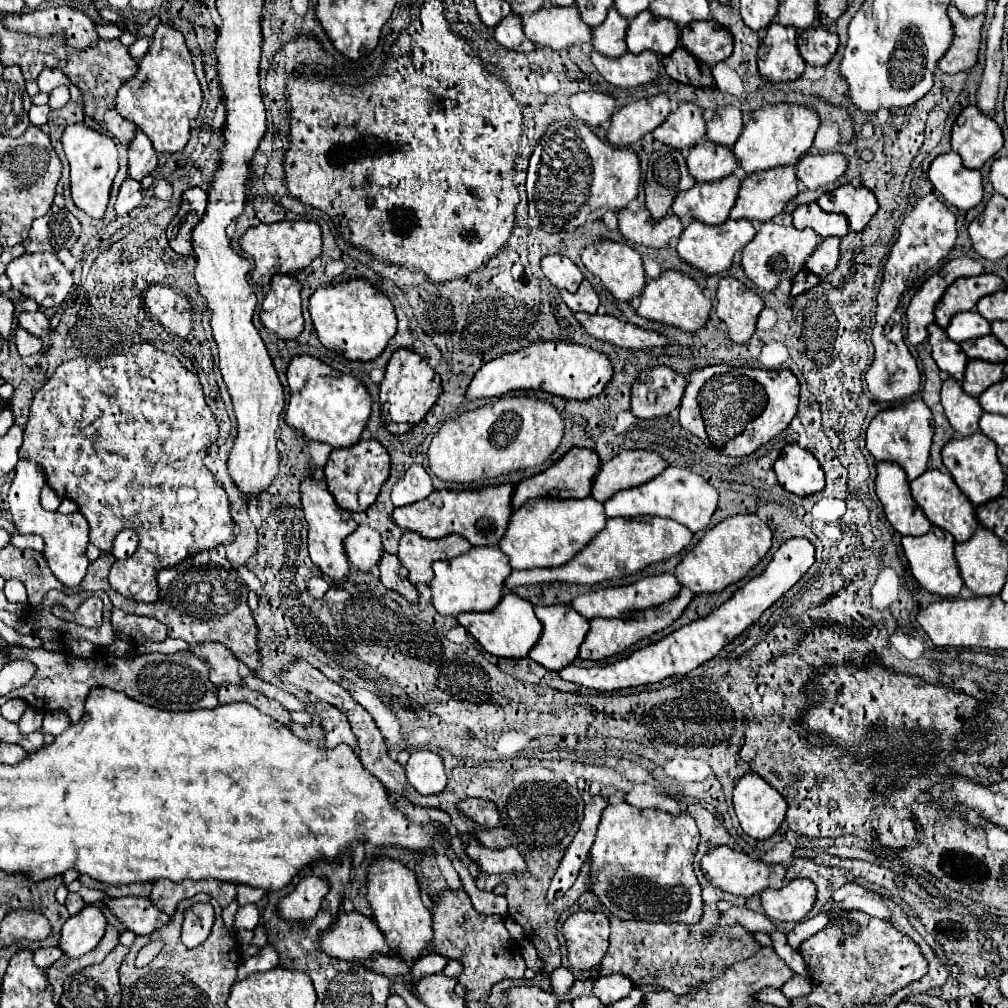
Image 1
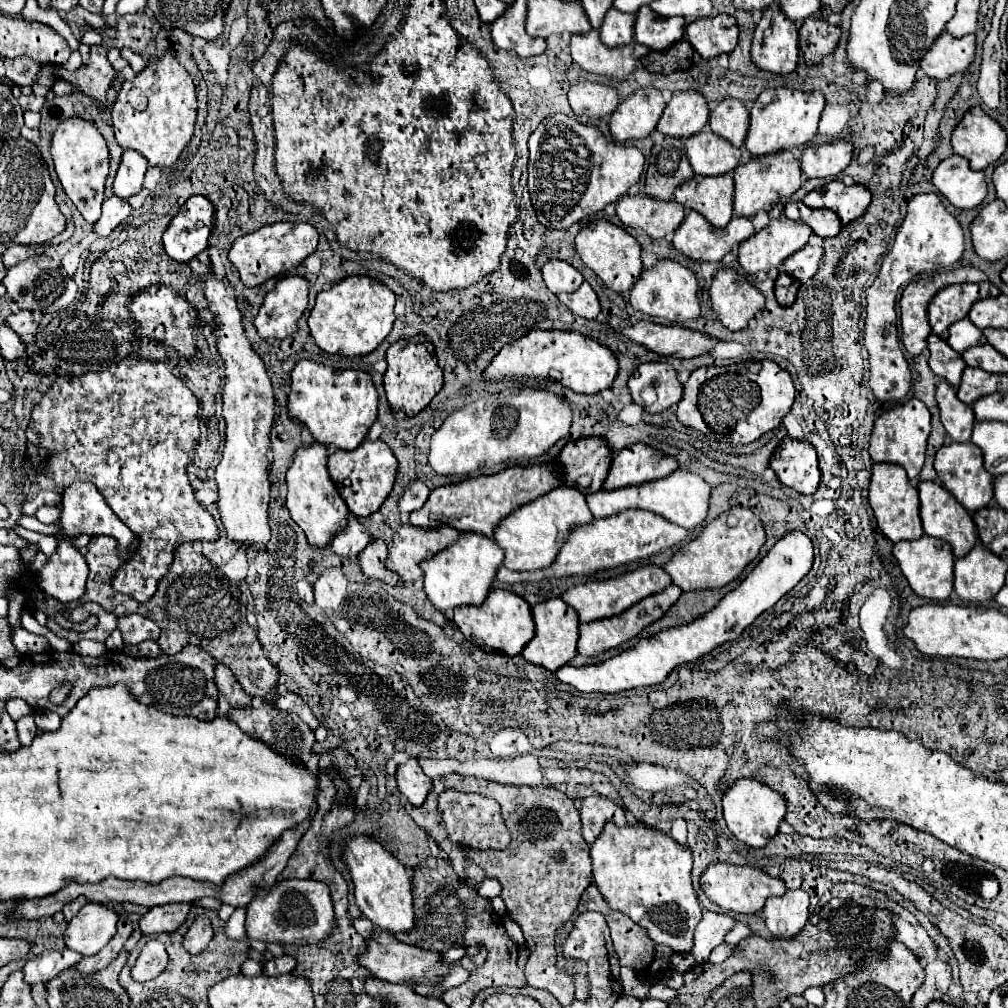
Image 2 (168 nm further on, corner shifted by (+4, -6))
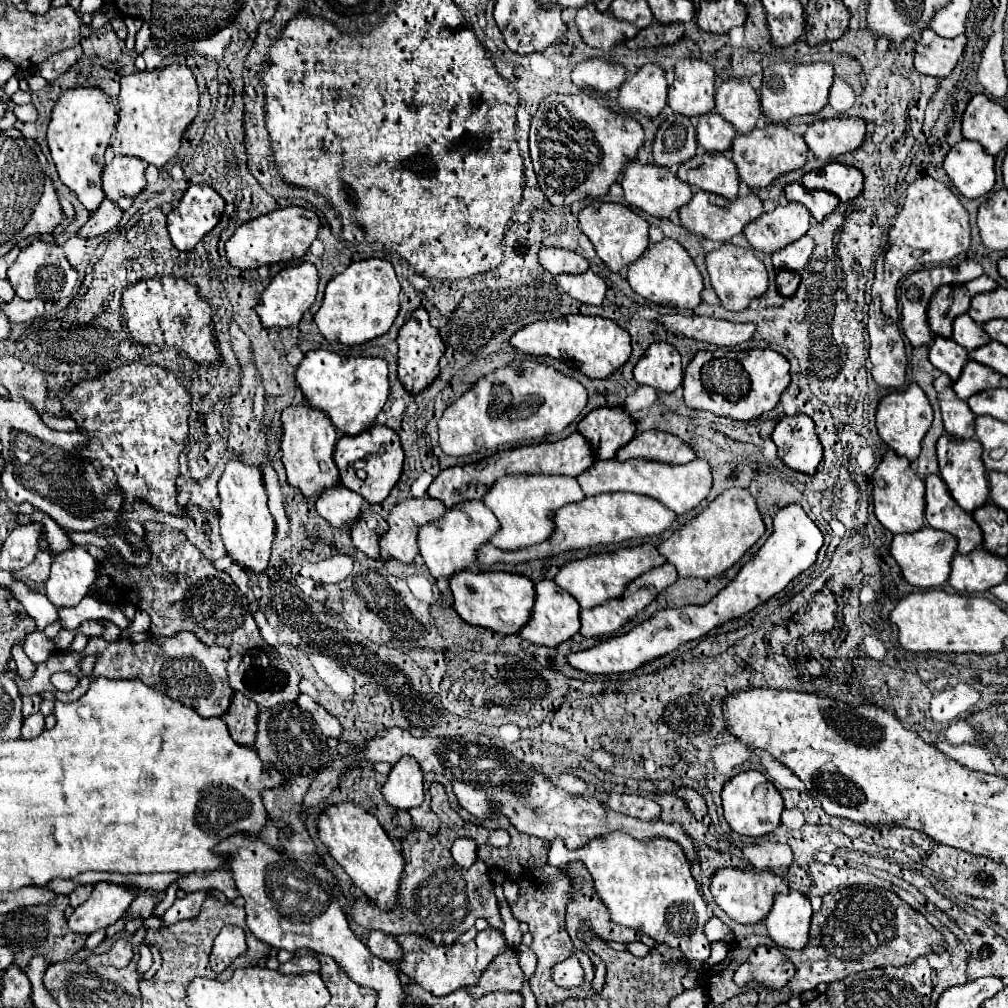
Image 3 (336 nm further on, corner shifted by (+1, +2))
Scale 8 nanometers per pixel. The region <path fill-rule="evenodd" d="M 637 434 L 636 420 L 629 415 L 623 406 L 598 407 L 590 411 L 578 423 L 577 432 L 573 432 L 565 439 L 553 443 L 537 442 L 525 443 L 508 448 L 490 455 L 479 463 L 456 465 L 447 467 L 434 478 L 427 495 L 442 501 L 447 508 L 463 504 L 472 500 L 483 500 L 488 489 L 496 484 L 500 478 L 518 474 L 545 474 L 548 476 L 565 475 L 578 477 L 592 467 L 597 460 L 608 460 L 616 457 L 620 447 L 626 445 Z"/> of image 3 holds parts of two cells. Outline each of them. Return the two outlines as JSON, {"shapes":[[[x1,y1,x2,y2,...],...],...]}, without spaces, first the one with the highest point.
{"shapes":[[[623,406,598,407,583,417,577,432,591,443,597,460,613,459,618,449,637,434,636,420]],[[573,432,565,439,554,441,553,443,537,442,525,443,516,447,508,448,490,455,479,463,468,463,467,465,456,465,447,467,434,478,427,495,442,501,447,508,454,505,463,504,472,500,483,500,488,489,496,484,500,478,508,475,518,474,545,474,548,476,565,475,567,477,578,477,592,467,596,462,596,455,591,443,579,432]]]}

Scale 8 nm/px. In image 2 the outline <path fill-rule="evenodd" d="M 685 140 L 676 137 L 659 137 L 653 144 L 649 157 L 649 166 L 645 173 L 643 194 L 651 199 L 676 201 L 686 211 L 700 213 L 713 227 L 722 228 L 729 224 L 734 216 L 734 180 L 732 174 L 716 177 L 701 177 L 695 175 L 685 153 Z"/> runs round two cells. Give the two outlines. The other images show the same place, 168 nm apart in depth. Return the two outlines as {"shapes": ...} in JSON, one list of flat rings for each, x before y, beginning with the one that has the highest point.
{"shapes":[[[665,136,653,144,645,173,644,195,662,201,674,200,677,187,695,176,685,153,685,140]],[[732,174,716,177,695,175,674,193,674,201,686,211,700,213,713,227,722,228,734,216,734,180]]]}

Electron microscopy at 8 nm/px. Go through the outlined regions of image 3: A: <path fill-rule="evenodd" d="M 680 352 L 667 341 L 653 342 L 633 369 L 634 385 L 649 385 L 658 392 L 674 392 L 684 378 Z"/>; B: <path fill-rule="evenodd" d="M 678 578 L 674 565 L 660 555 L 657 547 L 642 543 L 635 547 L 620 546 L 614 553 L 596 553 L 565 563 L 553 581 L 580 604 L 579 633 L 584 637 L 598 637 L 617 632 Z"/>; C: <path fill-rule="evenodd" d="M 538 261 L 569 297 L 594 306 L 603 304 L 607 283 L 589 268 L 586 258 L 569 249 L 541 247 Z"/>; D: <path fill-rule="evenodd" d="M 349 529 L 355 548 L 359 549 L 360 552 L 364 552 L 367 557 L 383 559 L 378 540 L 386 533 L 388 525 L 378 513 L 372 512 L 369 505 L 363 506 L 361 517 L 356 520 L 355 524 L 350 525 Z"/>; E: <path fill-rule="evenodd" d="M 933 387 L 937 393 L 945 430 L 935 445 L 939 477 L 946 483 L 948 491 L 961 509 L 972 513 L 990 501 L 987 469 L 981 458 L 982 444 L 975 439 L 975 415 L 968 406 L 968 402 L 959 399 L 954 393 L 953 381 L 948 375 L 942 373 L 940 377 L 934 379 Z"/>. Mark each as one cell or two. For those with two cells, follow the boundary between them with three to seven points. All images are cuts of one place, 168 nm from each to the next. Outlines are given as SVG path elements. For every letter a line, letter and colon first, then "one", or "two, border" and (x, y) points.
A: one
B: two, border (667, 562), (640, 574), (626, 586), (619, 596), (606, 600), (592, 608), (581, 610)
C: two, border (588, 269), (579, 273), (560, 273), (555, 276)
D: one
E: two, border (945, 433), (948, 432), (960, 438), (974, 438)

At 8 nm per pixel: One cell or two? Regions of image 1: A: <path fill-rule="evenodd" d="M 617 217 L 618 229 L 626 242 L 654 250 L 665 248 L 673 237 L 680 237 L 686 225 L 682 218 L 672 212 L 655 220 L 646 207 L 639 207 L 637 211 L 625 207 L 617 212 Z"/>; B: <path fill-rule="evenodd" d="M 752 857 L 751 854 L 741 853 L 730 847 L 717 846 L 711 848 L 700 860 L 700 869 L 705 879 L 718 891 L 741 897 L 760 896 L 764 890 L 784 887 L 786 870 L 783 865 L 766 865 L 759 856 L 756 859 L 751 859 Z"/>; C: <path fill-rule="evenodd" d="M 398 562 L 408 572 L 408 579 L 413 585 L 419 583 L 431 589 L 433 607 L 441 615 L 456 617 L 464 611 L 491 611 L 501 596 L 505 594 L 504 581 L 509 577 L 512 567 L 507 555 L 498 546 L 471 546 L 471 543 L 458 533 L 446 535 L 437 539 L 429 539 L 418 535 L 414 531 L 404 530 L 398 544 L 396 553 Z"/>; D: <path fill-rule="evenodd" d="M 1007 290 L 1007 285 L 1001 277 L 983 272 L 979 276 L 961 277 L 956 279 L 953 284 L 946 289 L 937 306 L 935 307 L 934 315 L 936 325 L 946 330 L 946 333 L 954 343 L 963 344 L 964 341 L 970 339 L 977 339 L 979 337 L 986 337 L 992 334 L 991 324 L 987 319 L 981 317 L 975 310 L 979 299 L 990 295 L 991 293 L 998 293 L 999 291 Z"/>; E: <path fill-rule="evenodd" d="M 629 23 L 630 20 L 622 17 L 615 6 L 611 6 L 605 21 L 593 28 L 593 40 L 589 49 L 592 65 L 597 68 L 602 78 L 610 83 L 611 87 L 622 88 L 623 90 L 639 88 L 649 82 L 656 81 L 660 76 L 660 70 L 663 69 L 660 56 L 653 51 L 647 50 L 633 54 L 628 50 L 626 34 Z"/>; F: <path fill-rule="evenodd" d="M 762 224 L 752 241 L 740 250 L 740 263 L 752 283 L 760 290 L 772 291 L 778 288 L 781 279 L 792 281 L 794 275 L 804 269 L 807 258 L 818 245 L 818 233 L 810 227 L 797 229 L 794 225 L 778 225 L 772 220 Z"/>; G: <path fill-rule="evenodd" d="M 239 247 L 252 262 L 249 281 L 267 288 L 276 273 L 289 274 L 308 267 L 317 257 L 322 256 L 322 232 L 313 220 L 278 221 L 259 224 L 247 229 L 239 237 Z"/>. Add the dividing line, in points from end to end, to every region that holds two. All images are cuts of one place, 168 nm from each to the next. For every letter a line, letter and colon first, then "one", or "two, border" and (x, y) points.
A: one
B: one
C: two, border (471, 547), (456, 556), (437, 559), (431, 565), (433, 575), (428, 585)
D: two, border (974, 309), (958, 312), (949, 321), (946, 329)
E: two, border (590, 49), (614, 57), (628, 50)
F: one
G: one

